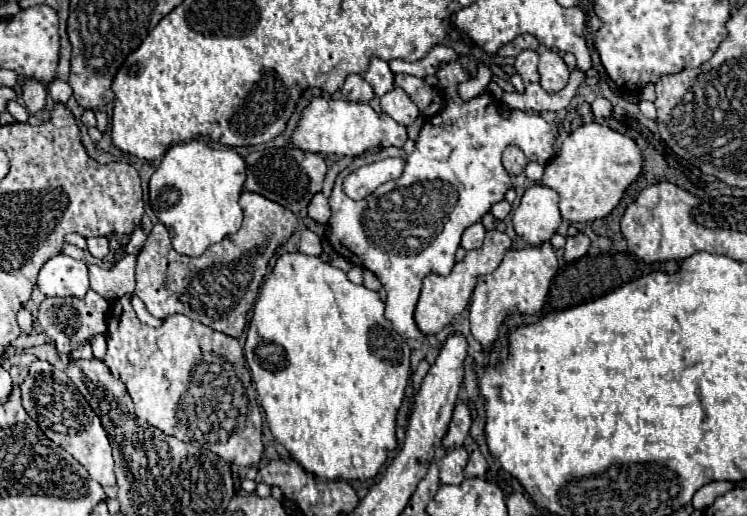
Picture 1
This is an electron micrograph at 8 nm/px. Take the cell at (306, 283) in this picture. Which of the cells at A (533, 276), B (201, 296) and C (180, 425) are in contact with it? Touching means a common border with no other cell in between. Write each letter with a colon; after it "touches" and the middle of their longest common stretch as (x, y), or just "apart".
A: apart
B: touches (256, 297)
C: touches (252, 386)

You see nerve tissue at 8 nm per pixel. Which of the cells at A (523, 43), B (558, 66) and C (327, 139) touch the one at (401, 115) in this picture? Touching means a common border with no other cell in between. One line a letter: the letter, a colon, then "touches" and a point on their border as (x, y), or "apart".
A: apart
B: apart
C: touches (393, 119)

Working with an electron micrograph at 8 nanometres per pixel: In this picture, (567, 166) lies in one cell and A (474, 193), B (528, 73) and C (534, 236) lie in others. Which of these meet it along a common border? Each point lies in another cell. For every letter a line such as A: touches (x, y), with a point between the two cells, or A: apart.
A: touches (551, 158)
B: apart
C: touches (558, 197)

